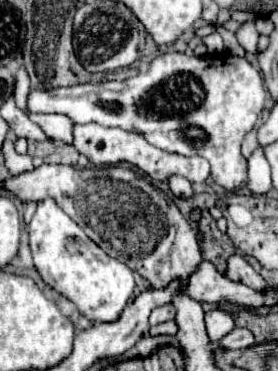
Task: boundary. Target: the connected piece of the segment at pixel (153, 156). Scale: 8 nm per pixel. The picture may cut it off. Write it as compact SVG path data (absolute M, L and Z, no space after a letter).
M97 123L75 125L73 127L73 147L85 155L95 167L113 167L117 163L131 163L139 167L153 181L169 181L169 175L181 175L191 183L203 183L209 179L209 161L203 157L183 157L177 153L165 153L153 145L149 145L139 133L123 131L123 129L107 129Z

